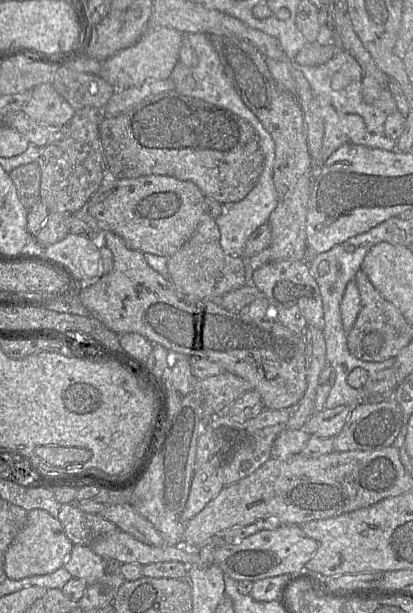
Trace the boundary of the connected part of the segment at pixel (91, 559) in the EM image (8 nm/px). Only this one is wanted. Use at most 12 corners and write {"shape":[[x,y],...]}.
{"shape":[[74,545],[63,567],[92,584],[105,575],[103,558]]}

